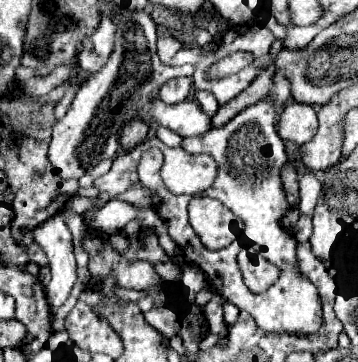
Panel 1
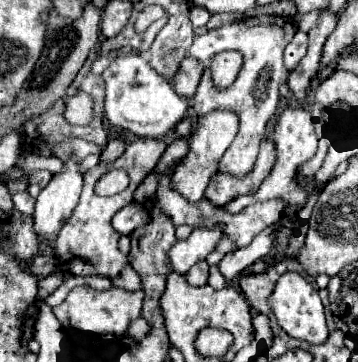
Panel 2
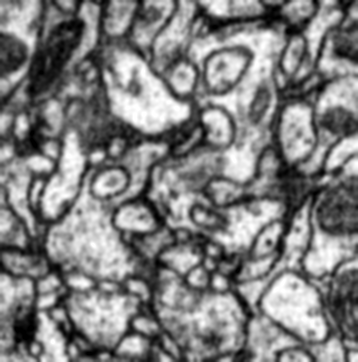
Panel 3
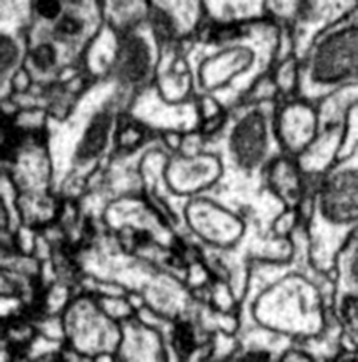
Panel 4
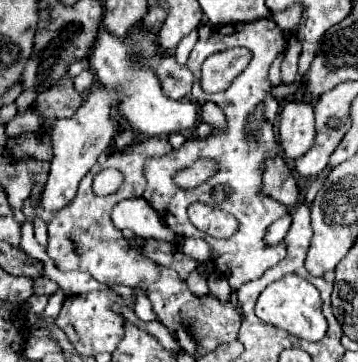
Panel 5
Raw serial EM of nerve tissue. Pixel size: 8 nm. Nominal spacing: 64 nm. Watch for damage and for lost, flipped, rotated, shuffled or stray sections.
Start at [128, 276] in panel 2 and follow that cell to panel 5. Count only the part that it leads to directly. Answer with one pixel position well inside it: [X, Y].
[144, 310]

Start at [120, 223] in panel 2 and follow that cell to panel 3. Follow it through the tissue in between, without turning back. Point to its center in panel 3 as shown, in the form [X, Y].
[139, 216]

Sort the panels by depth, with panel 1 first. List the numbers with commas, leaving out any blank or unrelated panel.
1, 4, 5, 3, 2

